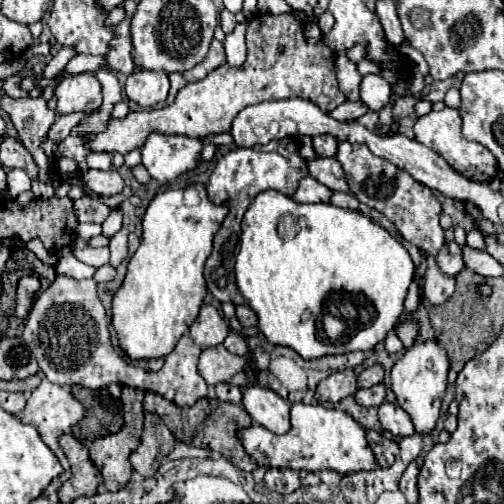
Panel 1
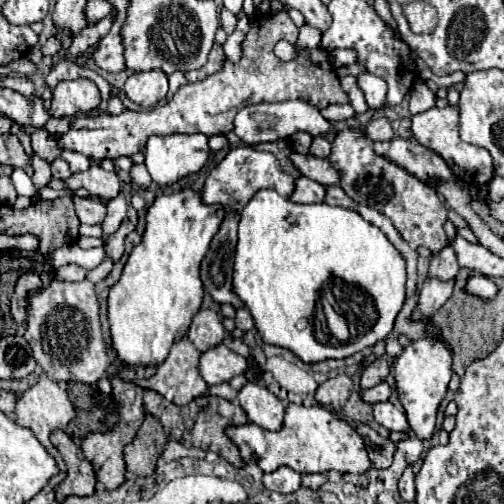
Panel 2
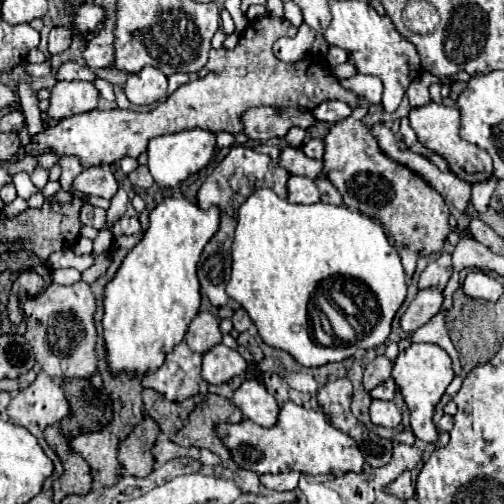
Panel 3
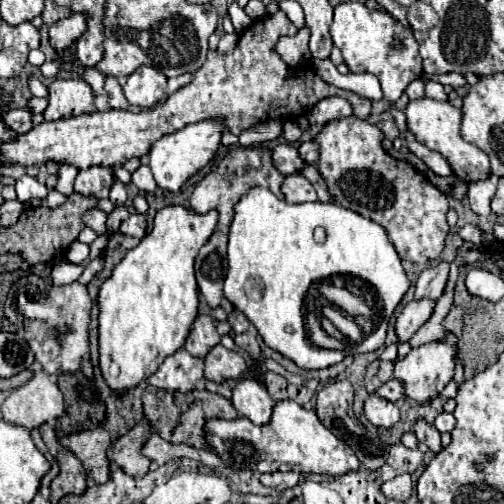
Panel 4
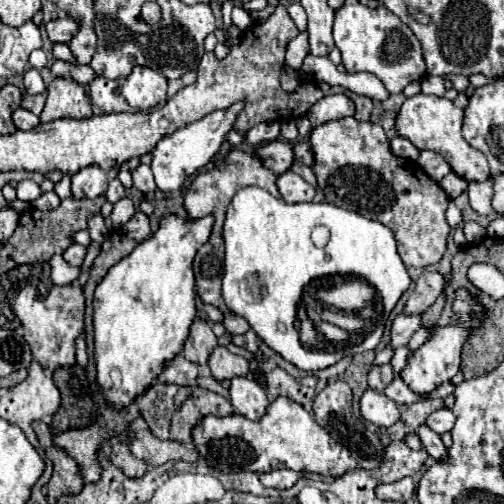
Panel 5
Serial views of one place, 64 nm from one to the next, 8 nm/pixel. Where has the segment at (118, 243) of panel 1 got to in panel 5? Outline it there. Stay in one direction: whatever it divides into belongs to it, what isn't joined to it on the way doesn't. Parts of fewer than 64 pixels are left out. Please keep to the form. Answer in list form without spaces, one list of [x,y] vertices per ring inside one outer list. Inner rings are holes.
[[[140,210],[122,226],[122,232],[128,236],[128,238],[134,238],[136,242],[142,242],[150,236],[150,224],[148,224],[148,218],[146,214],[142,214]]]

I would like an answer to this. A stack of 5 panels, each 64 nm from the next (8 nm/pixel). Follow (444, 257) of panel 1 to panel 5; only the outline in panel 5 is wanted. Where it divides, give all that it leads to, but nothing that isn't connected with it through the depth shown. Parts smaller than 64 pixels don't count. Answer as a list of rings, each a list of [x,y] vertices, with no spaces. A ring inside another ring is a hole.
[[[434,270],[422,272],[422,276],[416,280],[414,294],[408,298],[404,310],[410,314],[426,312],[442,294],[442,290],[444,290],[444,274],[434,272]]]

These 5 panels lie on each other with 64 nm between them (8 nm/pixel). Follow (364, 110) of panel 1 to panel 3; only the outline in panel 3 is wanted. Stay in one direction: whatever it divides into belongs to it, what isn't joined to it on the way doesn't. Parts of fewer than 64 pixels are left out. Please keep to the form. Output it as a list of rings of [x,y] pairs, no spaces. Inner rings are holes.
[[[330,100],[330,102],[316,106],[312,110],[312,114],[320,122],[340,122],[340,120],[346,120],[350,116],[350,106],[344,102],[338,102],[338,100]]]

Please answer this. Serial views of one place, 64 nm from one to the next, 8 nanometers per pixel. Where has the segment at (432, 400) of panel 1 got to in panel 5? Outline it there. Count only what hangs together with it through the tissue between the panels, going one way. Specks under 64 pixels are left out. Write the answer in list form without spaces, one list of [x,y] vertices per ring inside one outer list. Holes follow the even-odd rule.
[[[458,290],[456,292],[456,300],[454,300],[454,312],[460,316],[460,322],[456,326],[434,326],[434,334],[430,340],[426,340],[418,350],[414,350],[408,356],[408,362],[404,366],[404,370],[400,372],[400,378],[408,384],[408,388],[412,388],[412,392],[426,396],[432,390],[436,390],[440,384],[450,382],[452,376],[460,370],[460,350],[462,344],[468,336],[468,332],[476,326],[472,312],[484,312],[482,306],[478,306],[472,296],[466,290]],[[420,426],[418,428],[418,436],[422,440],[422,446],[426,448],[426,452],[434,458],[434,460],[442,460],[446,456],[446,446],[440,440],[440,434],[432,432],[428,426]]]

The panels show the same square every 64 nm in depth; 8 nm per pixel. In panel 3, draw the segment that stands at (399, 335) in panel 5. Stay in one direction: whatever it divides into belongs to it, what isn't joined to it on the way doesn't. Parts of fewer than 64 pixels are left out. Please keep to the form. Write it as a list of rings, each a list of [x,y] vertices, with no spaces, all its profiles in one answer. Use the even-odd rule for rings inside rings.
[[[424,288],[418,292],[418,296],[412,300],[410,308],[402,316],[402,328],[406,332],[416,332],[420,326],[424,326],[432,316],[438,314],[444,302],[444,292],[438,288]]]

